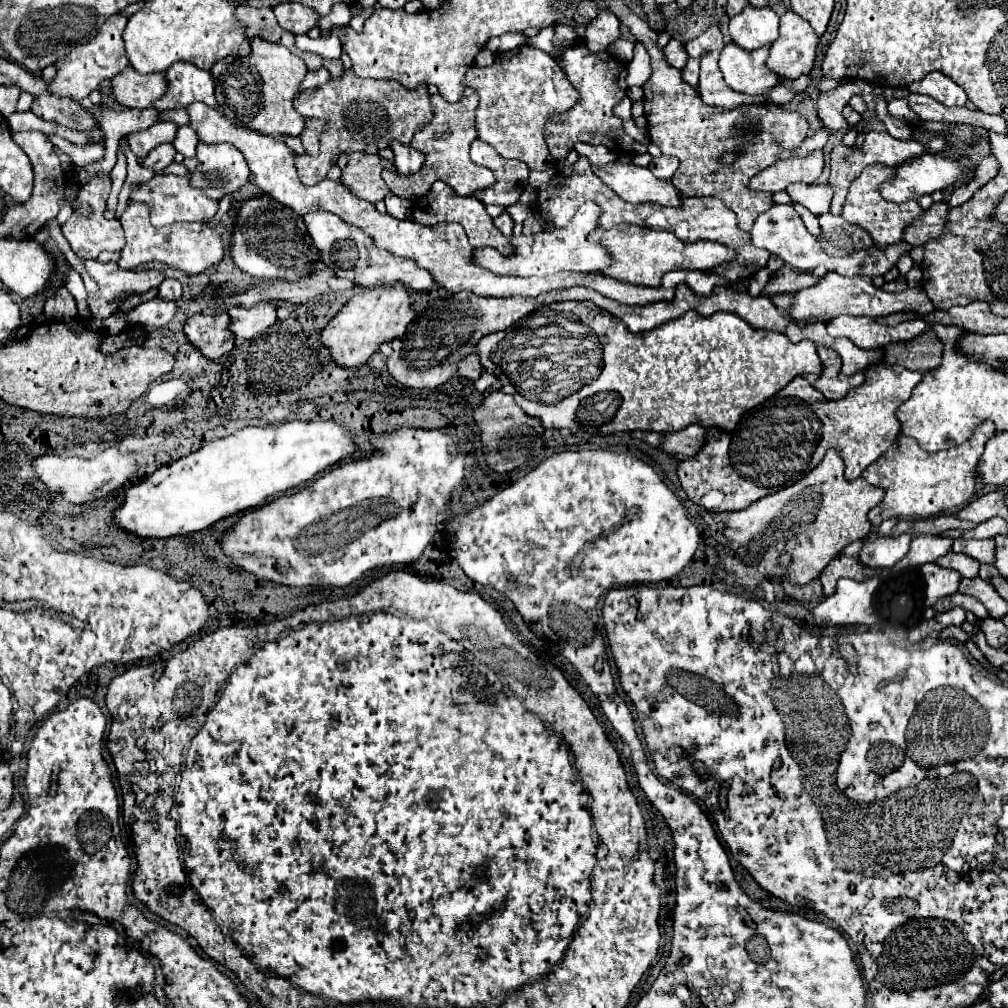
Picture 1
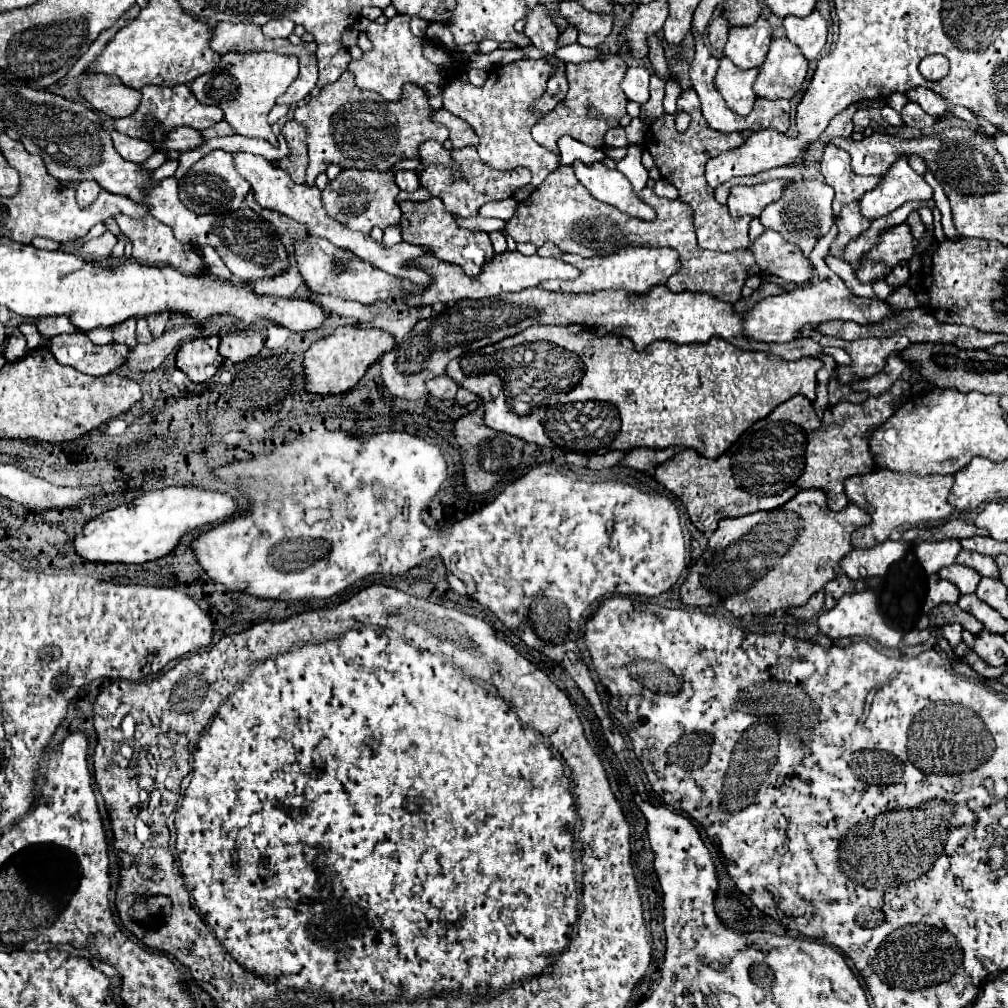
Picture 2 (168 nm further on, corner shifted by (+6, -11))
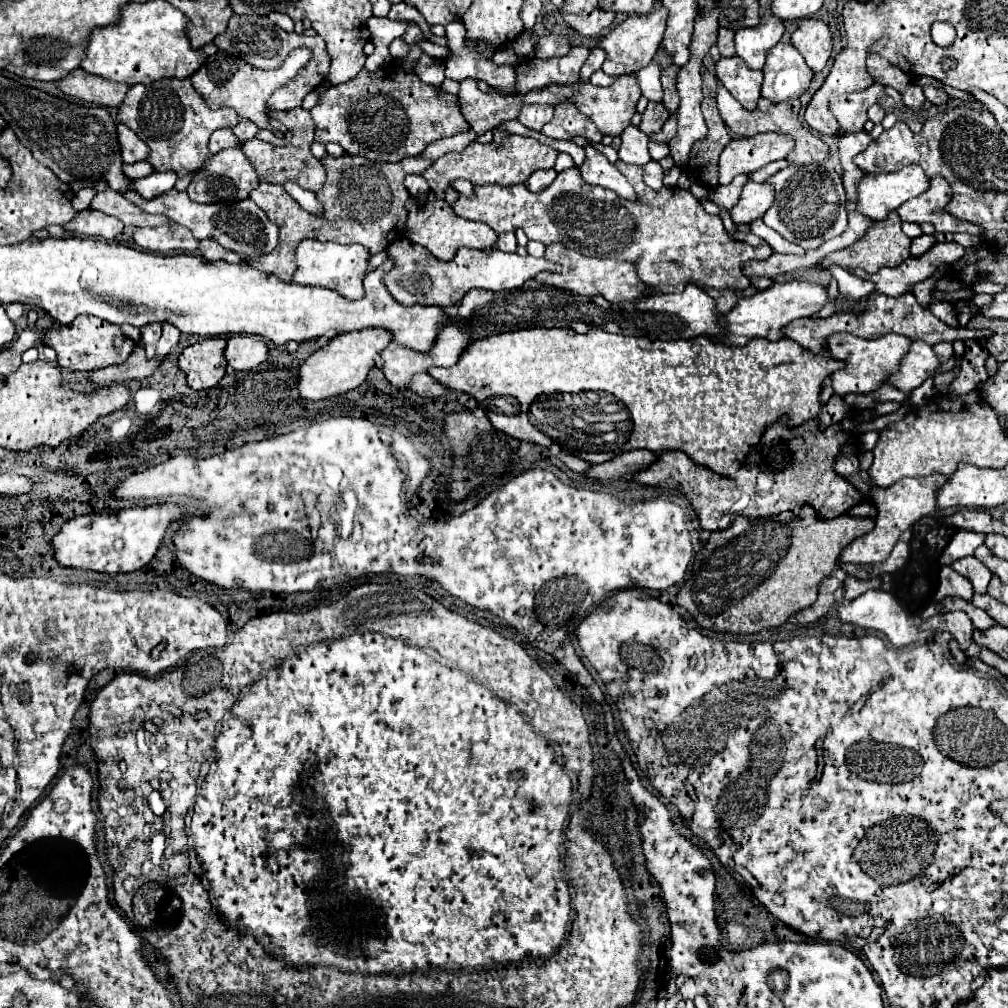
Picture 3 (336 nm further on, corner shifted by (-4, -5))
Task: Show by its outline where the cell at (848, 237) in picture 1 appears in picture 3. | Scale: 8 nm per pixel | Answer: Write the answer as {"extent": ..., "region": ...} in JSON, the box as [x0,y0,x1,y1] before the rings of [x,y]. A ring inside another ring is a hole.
{"extent":[896,176,984,236],"region":[[[936,176],[930,180],[930,188],[924,194],[904,202],[896,212],[902,216],[902,220],[908,222],[930,222],[934,224],[936,232],[968,232],[972,236],[982,236],[984,228],[964,220],[956,220],[948,212],[944,212],[950,196],[952,190],[948,182],[942,176]]]}

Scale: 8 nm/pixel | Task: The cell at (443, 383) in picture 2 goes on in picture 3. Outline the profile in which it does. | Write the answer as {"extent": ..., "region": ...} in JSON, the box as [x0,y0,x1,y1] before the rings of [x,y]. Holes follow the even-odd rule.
{"extent":[408,374,448,396],"region":[[[416,374],[410,380],[412,384],[408,386],[408,390],[420,394],[420,396],[442,396],[448,392],[448,388],[444,388],[442,384],[436,384],[436,380],[430,380],[428,374]]]}

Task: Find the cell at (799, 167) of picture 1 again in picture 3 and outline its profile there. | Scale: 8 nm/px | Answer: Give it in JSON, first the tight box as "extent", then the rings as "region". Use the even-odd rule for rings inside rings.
{"extent":[730,182,772,224],"region":[[[746,182],[738,204],[730,210],[730,218],[734,224],[750,224],[756,218],[762,218],[764,212],[772,206],[772,188],[766,182]]]}

